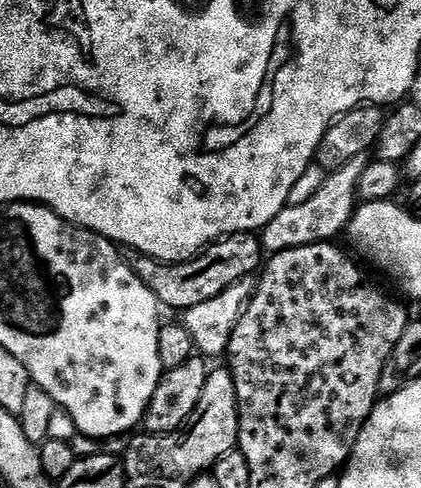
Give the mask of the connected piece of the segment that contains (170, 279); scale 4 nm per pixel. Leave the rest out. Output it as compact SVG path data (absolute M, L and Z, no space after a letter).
M239 232L233 236L208 245L199 256L183 260L181 264L165 264L155 260L153 256L142 254L136 248L124 248L124 261L146 282L146 286L160 299L165 309L183 310L190 306L198 306L201 302L210 302L210 298L218 298L222 290L234 286L234 282L255 277L261 271L266 260L266 253L261 237L251 232Z

